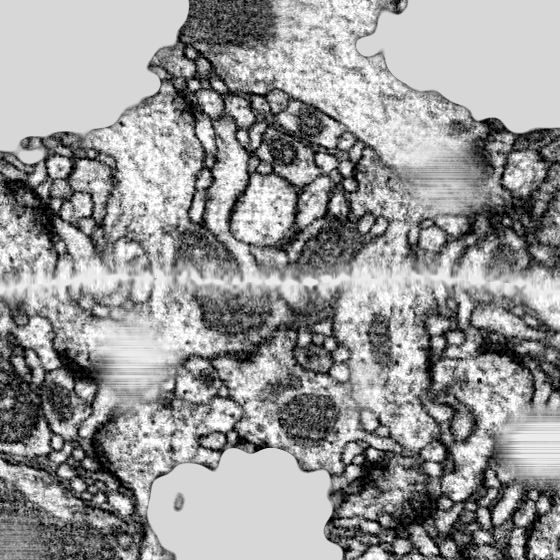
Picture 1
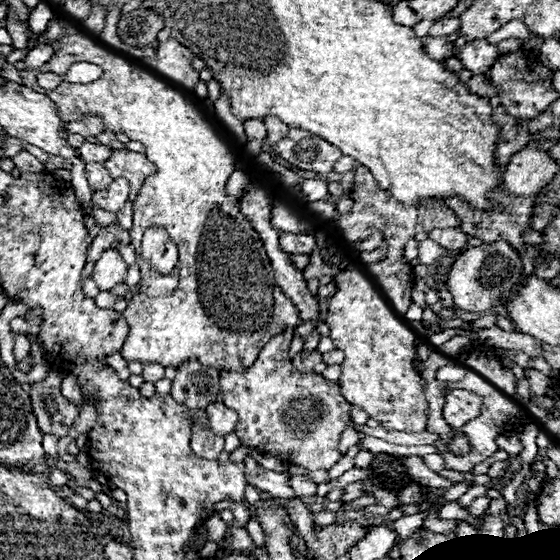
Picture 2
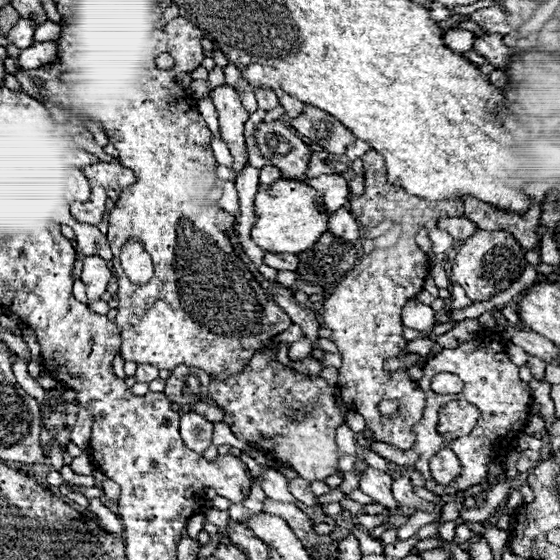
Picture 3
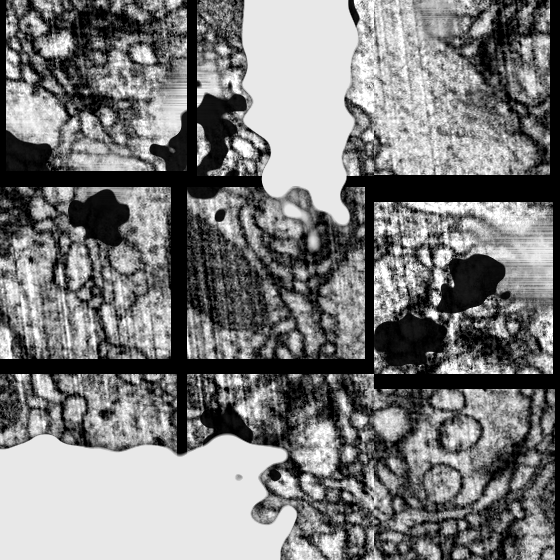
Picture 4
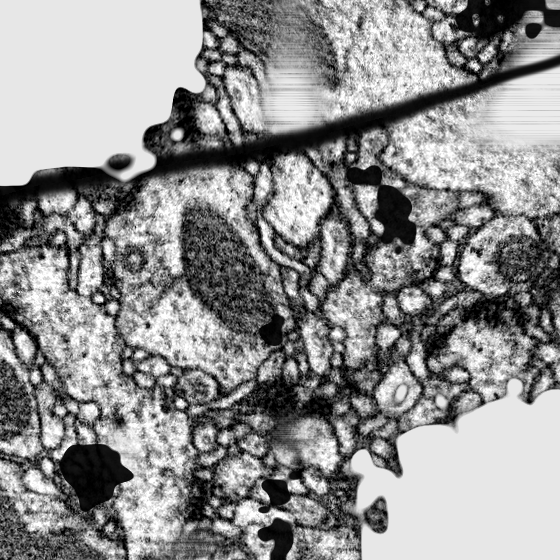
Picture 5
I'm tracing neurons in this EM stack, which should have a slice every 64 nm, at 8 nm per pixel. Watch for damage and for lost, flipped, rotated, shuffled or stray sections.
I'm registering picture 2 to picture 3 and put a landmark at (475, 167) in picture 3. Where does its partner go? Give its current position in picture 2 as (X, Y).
(466, 176)

